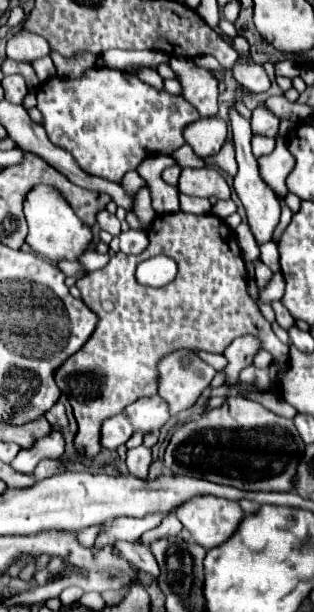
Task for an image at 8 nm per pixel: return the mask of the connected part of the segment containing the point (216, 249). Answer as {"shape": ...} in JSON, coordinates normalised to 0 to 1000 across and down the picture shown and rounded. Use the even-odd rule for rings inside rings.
{"shape":[[[401,348],[401,361],[414,374],[465,377],[471,384],[471,404],[446,417],[401,417],[369,413],[350,420],[344,433],[318,443],[293,443],[274,453],[261,453],[242,469],[261,479],[261,492],[312,511],[318,525],[293,551],[274,557],[274,564],[223,580],[178,606],[178,629],[210,642],[242,688],[248,688],[248,711],[242,727],[274,737],[274,743],[306,743],[318,727],[318,698],[338,681],[357,681],[382,675],[401,662],[427,658],[433,652],[497,645],[497,593],[503,583],[522,577],[541,577],[567,567],[611,567],[624,574],[662,574],[662,577],[713,577],[713,570],[771,547],[815,547],[834,557],[834,570],[860,574],[873,580],[879,593],[917,590],[917,564],[892,560],[879,547],[860,538],[860,528],[822,511],[822,502],[796,489],[783,475],[783,433],[771,423],[771,410],[752,394],[752,381],[732,377],[732,371],[701,361],[688,351],[599,351],[599,348],[541,348],[541,351],[503,351],[478,368],[459,371],[433,358],[427,348]],[[497,417],[535,417],[567,430],[567,449],[548,462],[497,472],[471,466],[446,466],[427,453],[427,440],[446,426],[465,426]]]}

